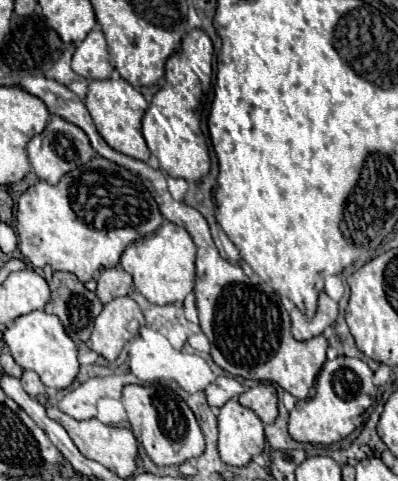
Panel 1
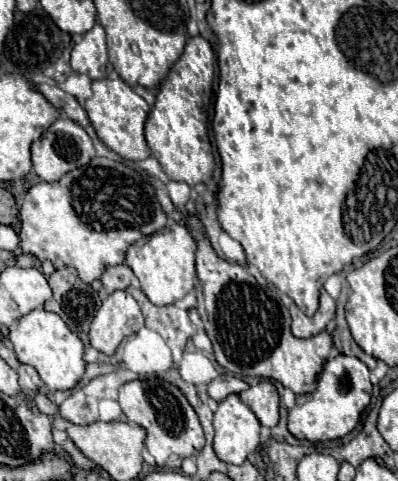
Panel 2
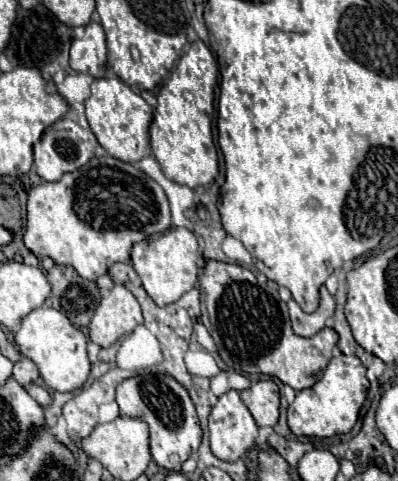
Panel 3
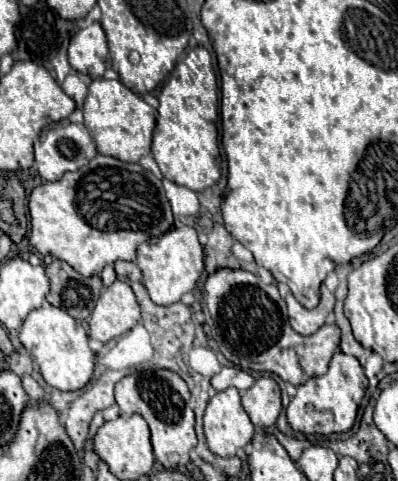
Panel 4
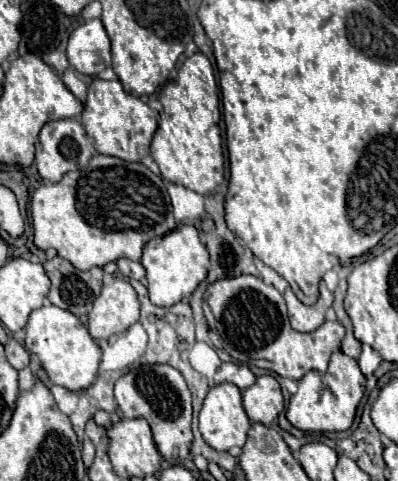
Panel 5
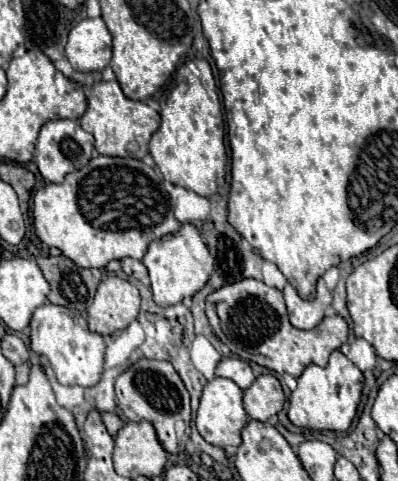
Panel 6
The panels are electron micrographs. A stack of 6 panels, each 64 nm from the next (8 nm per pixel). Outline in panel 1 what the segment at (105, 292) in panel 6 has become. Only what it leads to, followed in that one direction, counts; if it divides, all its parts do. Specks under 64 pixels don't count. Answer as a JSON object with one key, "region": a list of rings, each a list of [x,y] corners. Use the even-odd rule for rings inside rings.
{"region":[[[118,296],[104,304],[100,316],[94,320],[90,348],[114,362],[124,344],[134,338],[144,326],[144,316],[130,296]]]}

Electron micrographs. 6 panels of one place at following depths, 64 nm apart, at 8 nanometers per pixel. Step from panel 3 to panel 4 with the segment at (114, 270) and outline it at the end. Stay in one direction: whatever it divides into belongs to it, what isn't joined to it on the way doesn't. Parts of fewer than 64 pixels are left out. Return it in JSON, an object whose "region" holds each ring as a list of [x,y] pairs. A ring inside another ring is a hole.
{"region":[[[118,260],[114,266],[116,266],[116,274],[120,278],[126,278],[126,280],[140,280],[142,278],[142,272],[140,272],[140,268],[134,262]]]}

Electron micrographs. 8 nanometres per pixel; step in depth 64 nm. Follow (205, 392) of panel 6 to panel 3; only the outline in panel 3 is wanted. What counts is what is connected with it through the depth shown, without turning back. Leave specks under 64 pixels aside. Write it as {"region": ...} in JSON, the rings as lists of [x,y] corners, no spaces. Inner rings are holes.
{"region":[[[236,390],[218,396],[208,416],[210,448],[220,460],[242,458],[258,436],[258,426]]]}

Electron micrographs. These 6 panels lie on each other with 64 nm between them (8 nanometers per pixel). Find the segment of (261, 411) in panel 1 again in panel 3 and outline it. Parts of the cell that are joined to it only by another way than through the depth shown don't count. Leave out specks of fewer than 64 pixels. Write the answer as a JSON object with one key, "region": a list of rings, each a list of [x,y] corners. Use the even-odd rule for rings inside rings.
{"region":[[[258,380],[248,390],[240,392],[240,398],[258,426],[276,426],[280,394],[274,380]]]}

